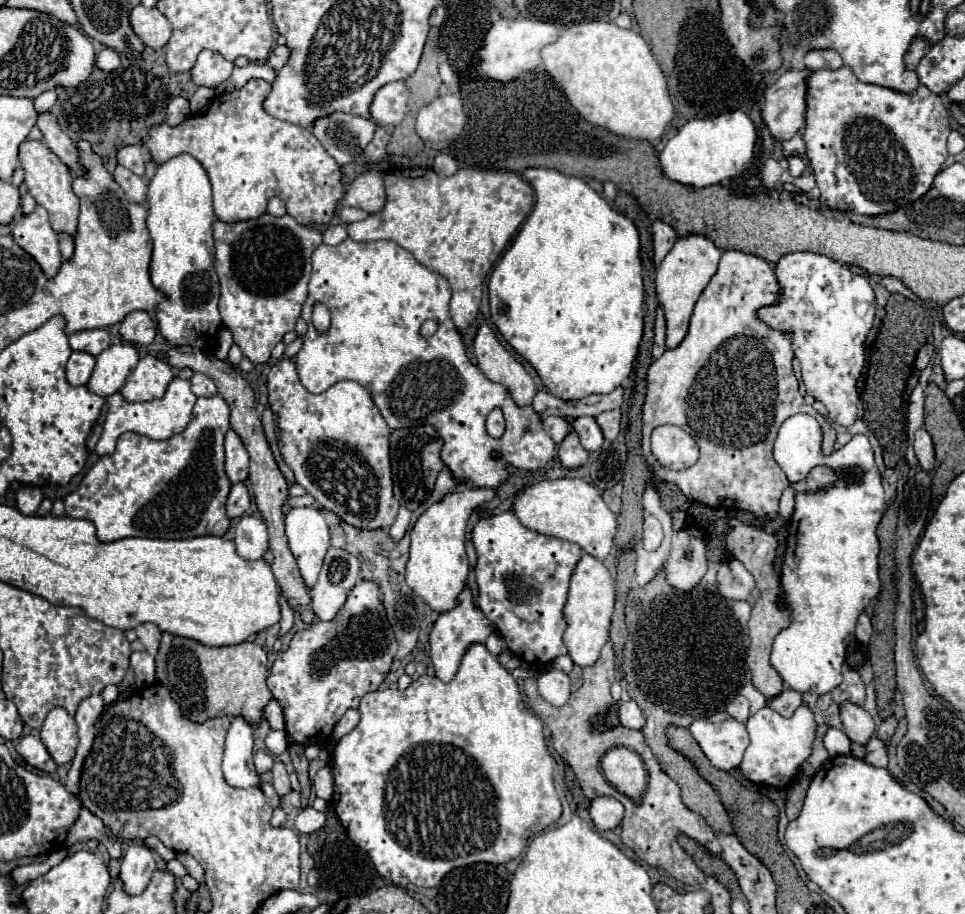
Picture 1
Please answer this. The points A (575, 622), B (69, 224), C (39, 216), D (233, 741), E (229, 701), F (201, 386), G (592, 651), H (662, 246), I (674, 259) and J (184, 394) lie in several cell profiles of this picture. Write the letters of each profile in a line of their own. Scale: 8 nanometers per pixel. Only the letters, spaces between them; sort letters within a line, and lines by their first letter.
A G
B
C
D
E
F
H
I
J

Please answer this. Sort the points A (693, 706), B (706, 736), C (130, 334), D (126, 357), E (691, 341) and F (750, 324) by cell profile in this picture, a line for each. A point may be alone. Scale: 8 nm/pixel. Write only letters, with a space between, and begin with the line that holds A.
A
B
C
D
E F

